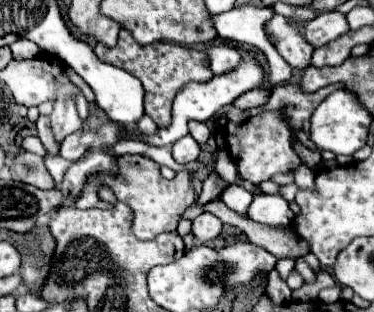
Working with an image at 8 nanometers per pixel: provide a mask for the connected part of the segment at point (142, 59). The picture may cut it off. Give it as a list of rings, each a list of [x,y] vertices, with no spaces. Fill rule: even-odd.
[[[125,29],[119,31],[119,41],[115,47],[109,49],[109,47],[103,47],[97,43],[95,55],[105,63],[111,63],[115,67],[123,67],[125,71],[129,71],[131,75],[135,75],[143,83],[143,87],[145,87],[145,115],[149,115],[159,127],[167,127],[171,123],[171,105],[173,105],[175,93],[179,93],[179,89],[183,89],[183,85],[187,85],[187,81],[205,83],[213,77],[213,73],[209,69],[207,55],[203,51],[181,47],[177,43],[151,43],[151,45],[141,47],[139,43],[135,43],[131,33]]]

